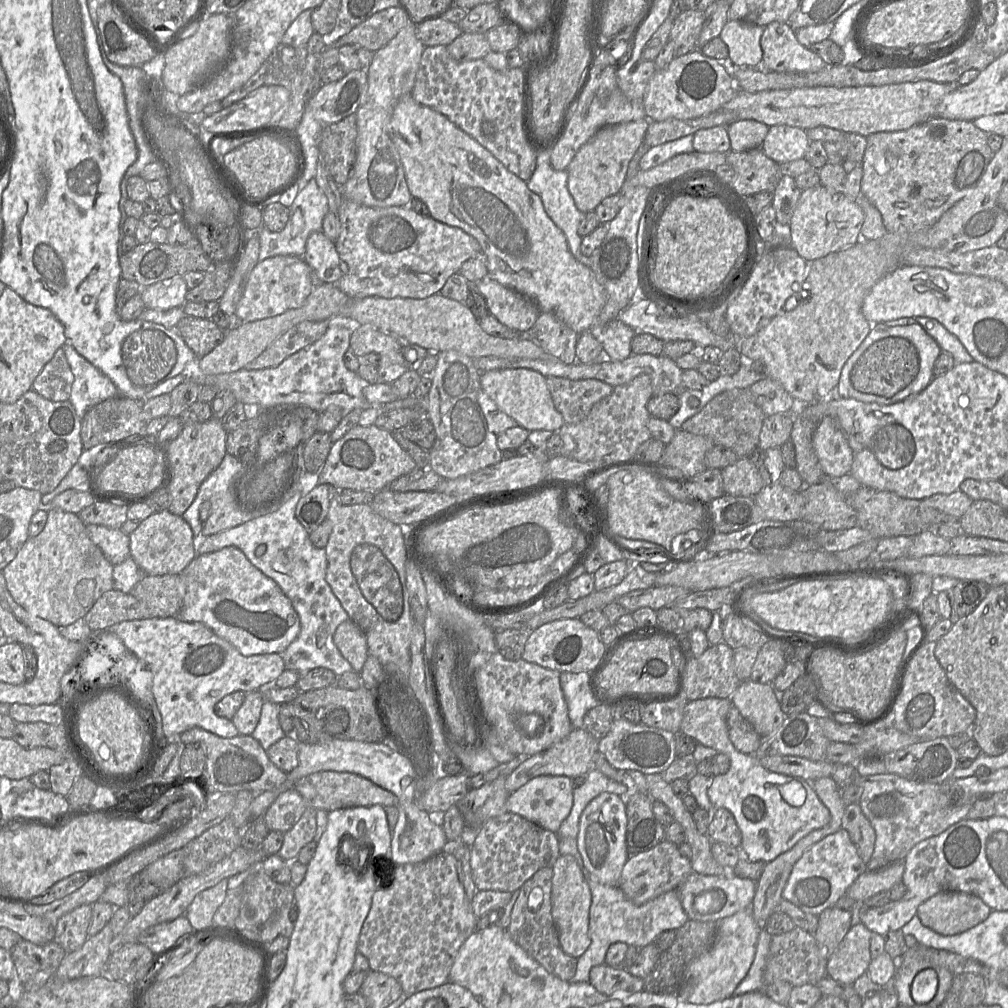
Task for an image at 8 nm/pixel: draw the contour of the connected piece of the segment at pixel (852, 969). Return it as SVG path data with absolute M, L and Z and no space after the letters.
M862 922L852 925L827 962L827 974L844 984L853 983L864 973L873 959L870 951L872 931Z

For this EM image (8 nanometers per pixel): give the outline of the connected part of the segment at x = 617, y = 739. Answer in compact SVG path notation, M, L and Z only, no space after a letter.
M616 717L610 731L598 740L598 751L615 769L637 770L645 775L660 774L677 757L674 733L642 723L632 723L623 717Z

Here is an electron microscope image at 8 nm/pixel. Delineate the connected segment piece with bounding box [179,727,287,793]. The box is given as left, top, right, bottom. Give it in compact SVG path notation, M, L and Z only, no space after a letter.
M193 727L179 735L179 742L204 745L207 756L205 776L211 791L237 793L247 790L260 793L279 788L287 779L287 773L270 761L267 751L251 735L223 738L200 727Z

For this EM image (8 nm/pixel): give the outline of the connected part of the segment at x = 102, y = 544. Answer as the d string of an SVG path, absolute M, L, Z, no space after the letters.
M86 524L90 539L96 544L104 556L115 566L130 556L130 539L121 529L103 525Z

